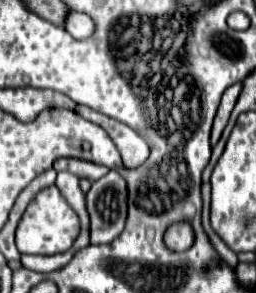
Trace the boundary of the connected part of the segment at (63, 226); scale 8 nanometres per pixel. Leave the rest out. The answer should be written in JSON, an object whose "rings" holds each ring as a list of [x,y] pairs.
{"rings":[[[50,186],[43,189],[25,209],[16,229],[16,246],[21,253],[53,255],[73,245],[75,237],[77,237],[77,215],[63,201],[59,189],[56,186]]]}

